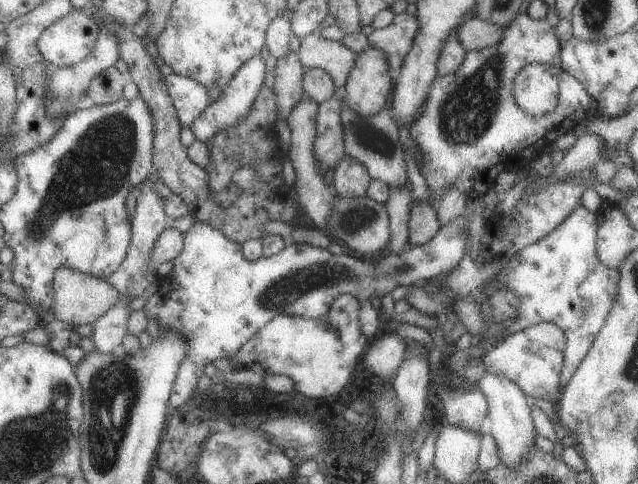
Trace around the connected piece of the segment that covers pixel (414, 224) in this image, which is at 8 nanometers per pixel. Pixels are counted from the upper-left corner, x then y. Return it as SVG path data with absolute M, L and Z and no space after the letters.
M414 200L407 217L407 243L419 246L426 243L439 228L435 209L429 201Z

